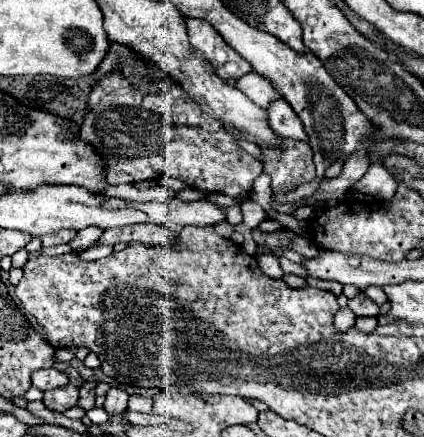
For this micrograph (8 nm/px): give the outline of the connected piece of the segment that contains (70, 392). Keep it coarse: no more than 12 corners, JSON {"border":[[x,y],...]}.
{"border":[[74,386],[44,392],[42,402],[50,410],[64,412],[76,406]]}

